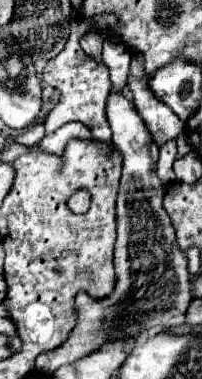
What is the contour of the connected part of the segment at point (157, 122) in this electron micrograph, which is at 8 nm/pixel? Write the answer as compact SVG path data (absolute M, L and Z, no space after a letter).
M132 56L128 88L134 94L134 106L142 116L146 128L150 130L154 144L164 146L168 140L176 140L180 130L184 130L184 122L168 106L160 104L160 100L156 100L152 92L148 92L146 80L148 78L144 76L140 56Z

